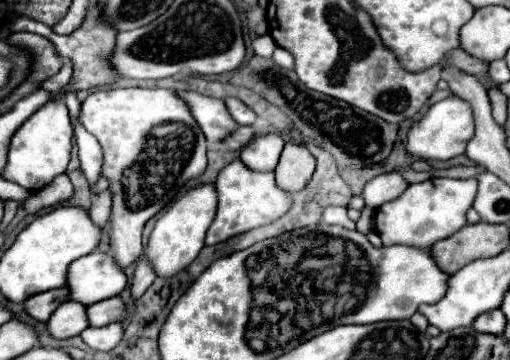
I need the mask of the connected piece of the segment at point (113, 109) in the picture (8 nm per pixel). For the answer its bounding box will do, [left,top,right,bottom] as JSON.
[79,88,205,268]

